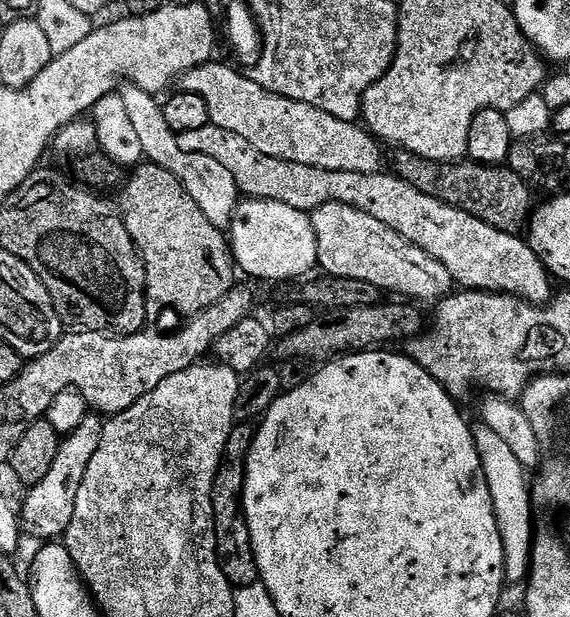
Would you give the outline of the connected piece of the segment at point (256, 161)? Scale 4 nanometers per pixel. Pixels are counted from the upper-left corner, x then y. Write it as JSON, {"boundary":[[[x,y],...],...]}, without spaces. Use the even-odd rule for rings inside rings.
{"boundary":[[[211,122],[198,130],[179,133],[176,141],[182,150],[190,154],[210,154],[210,158],[218,158],[218,162],[234,174],[234,182],[245,197],[282,202],[309,214],[327,204],[346,204],[370,214],[370,218],[378,218],[378,222],[390,226],[390,230],[402,234],[402,238],[414,246],[426,250],[430,258],[442,262],[461,289],[505,292],[533,306],[547,304],[554,295],[550,273],[527,239],[515,232],[494,230],[494,226],[474,218],[474,214],[466,214],[461,208],[430,194],[422,194],[422,190],[410,186],[410,182],[391,171],[350,174],[282,162],[278,158],[270,158],[270,154],[262,154],[262,150],[254,150],[246,138],[238,138],[238,134],[230,134],[230,130],[222,130]]]}

